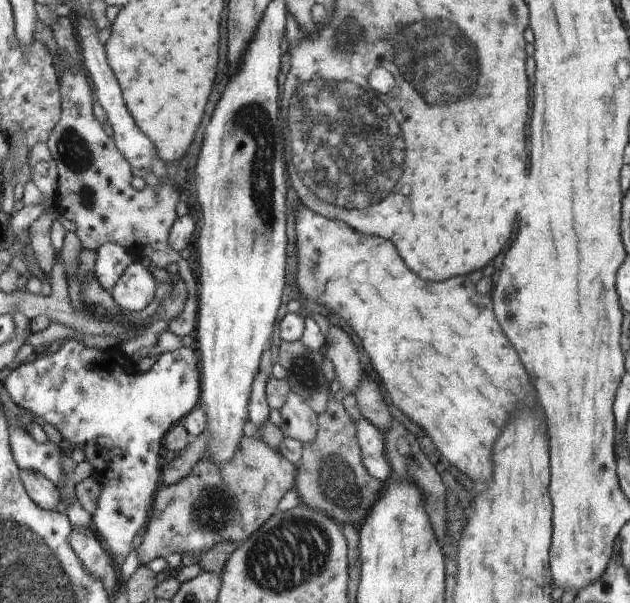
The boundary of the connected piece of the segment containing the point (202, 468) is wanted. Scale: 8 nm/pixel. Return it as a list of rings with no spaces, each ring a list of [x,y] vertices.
[[[246,435],[238,448],[237,455],[228,463],[218,465],[214,463],[206,451],[203,457],[190,469],[190,475],[176,485],[164,484],[158,492],[157,501],[154,501],[151,521],[144,536],[144,541],[138,548],[140,561],[147,565],[150,561],[162,557],[170,557],[173,553],[180,555],[199,555],[208,553],[210,549],[223,541],[241,543],[252,536],[258,528],[263,527],[266,520],[277,511],[280,499],[286,491],[294,488],[297,483],[296,471],[288,459],[280,455],[268,442],[258,436]]]

